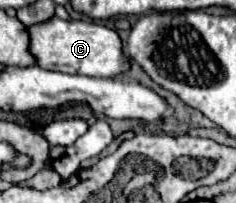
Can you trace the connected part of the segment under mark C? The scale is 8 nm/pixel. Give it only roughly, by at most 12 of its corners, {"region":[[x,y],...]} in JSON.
{"region":[[53,16],[27,26],[45,70],[109,78],[129,68],[119,34]]}

